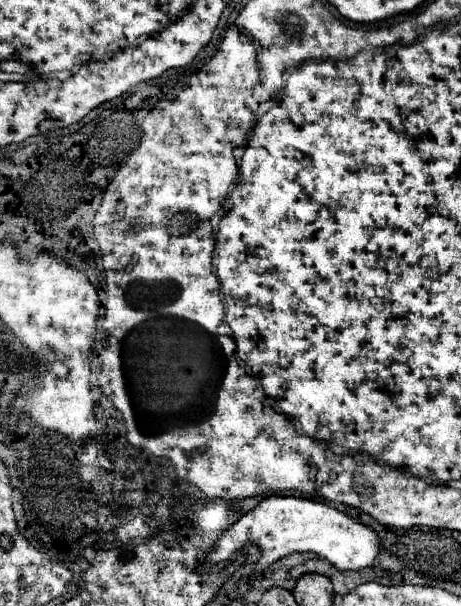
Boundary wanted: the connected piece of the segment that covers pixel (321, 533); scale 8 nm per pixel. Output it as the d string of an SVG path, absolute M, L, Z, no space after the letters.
M270 496L262 500L252 512L244 514L236 524L232 524L220 536L220 540L216 542L214 550L206 556L206 560L208 564L228 562L236 554L240 554L242 548L248 544L256 544L262 550L262 558L254 566L256 572L262 572L272 562L292 552L318 554L328 562L332 562L338 570L348 572L348 570L360 570L372 566L380 554L382 538L374 528L356 522L354 518L346 516L344 512L328 504L314 502L308 498L294 498L294 496Z

